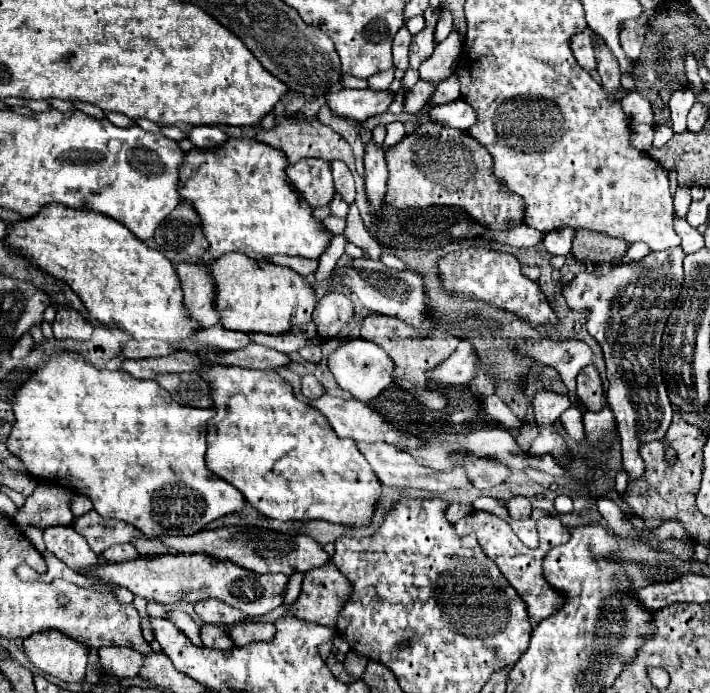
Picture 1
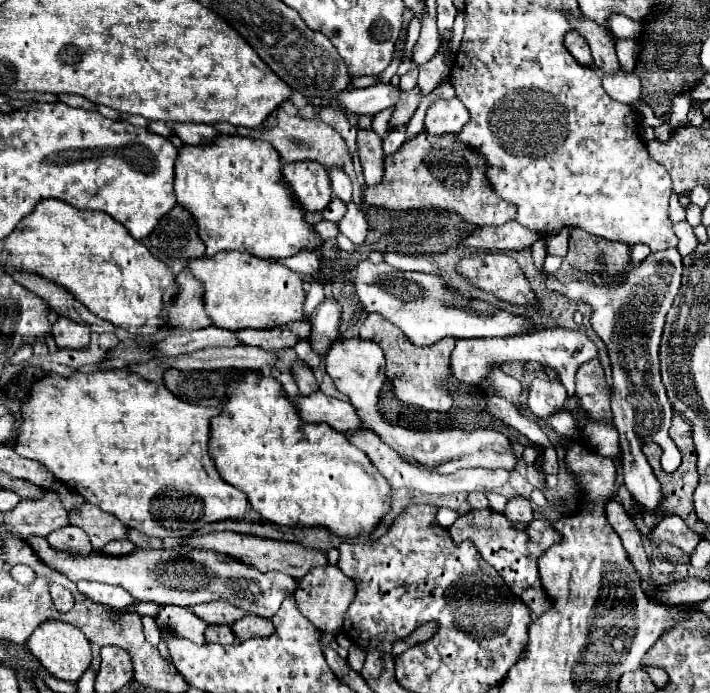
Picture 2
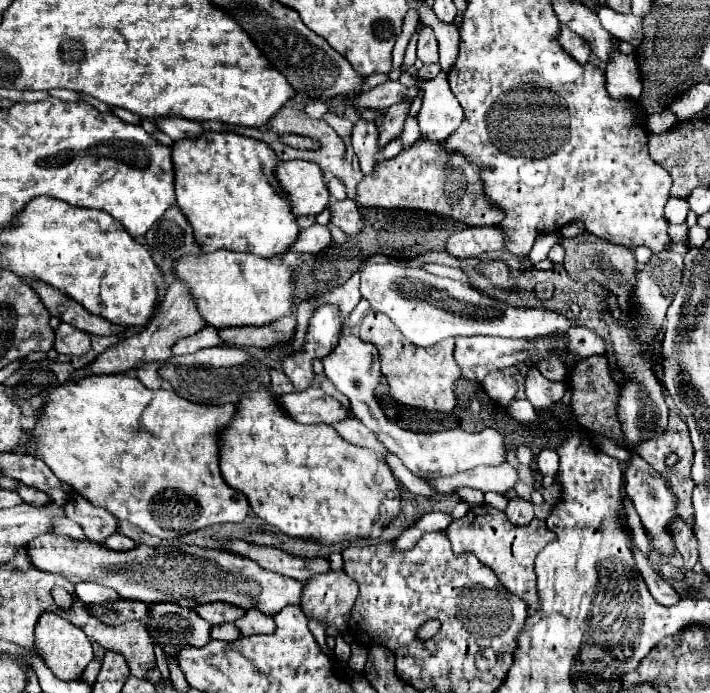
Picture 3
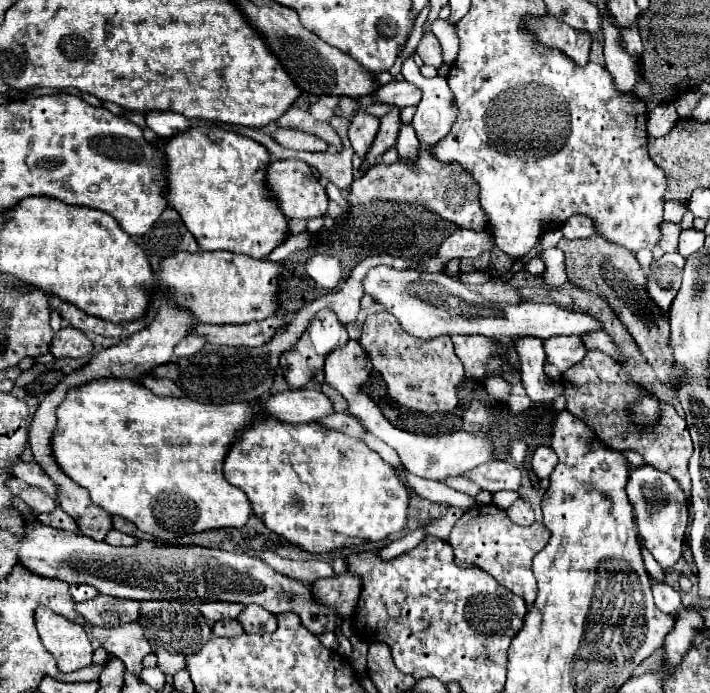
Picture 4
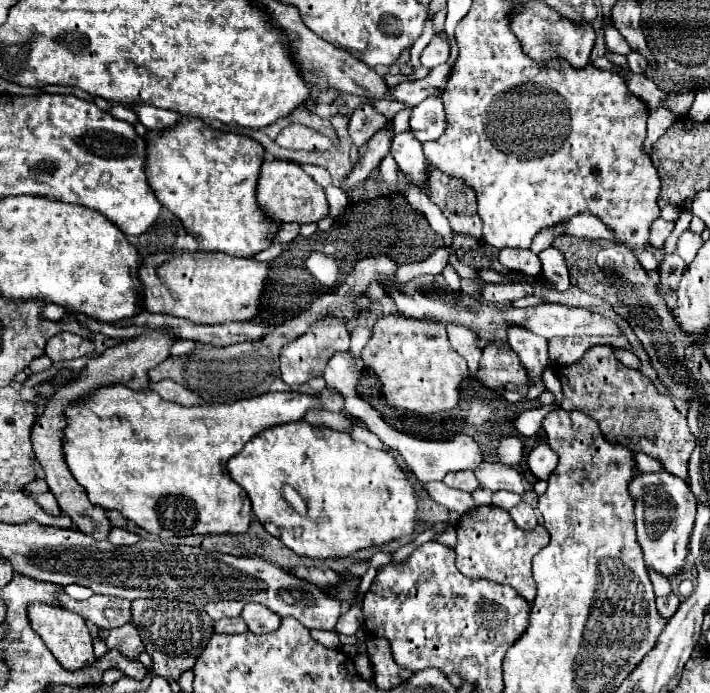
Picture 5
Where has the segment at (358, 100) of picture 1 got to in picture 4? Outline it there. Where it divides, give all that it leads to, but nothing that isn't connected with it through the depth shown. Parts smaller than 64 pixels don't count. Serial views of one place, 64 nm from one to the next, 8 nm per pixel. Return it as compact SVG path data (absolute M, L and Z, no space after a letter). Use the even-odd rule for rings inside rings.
M394 80L386 86L380 86L380 90L376 92L376 98L380 102L388 102L388 104L394 104L398 108L404 108L404 106L418 106L422 94L420 94L420 88L402 80Z

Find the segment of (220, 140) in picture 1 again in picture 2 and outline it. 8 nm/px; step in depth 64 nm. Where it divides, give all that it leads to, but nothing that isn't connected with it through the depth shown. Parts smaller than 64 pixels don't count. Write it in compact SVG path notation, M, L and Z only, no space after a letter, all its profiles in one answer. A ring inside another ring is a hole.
M174 124L172 134L176 134L186 144L204 144L214 140L216 130L208 124Z

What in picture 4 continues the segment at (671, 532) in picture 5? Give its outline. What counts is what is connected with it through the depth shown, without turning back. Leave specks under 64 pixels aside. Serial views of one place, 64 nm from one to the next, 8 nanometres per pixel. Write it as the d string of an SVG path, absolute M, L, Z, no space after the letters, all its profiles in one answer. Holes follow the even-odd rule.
M640 466L630 472L630 480L626 486L628 498L636 512L638 534L642 536L644 548L654 556L654 560L664 568L672 568L682 558L682 546L686 540L688 516L690 516L690 498L684 494L680 484L652 466Z

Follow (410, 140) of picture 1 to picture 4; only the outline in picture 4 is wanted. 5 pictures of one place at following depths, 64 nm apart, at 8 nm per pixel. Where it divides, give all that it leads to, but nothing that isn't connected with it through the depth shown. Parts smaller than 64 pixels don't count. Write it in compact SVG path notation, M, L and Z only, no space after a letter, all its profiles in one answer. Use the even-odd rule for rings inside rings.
M426 150L420 152L416 166L406 166L402 160L392 166L376 164L362 178L354 180L350 186L348 202L356 206L356 204L366 204L370 200L400 200L410 204L424 204L444 220L456 224L458 228L466 228L474 232L482 232L488 228L488 218L480 206L478 186L472 180L472 176L466 174L456 164L450 164L450 166L440 164Z

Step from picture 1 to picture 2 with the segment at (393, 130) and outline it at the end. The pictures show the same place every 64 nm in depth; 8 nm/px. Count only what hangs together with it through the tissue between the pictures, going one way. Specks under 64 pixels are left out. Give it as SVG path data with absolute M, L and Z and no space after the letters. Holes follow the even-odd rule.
M400 128L400 130L392 130L386 138L384 138L384 154L386 156L390 156L390 154L394 154L402 144L406 142L406 134L404 134L404 128Z

